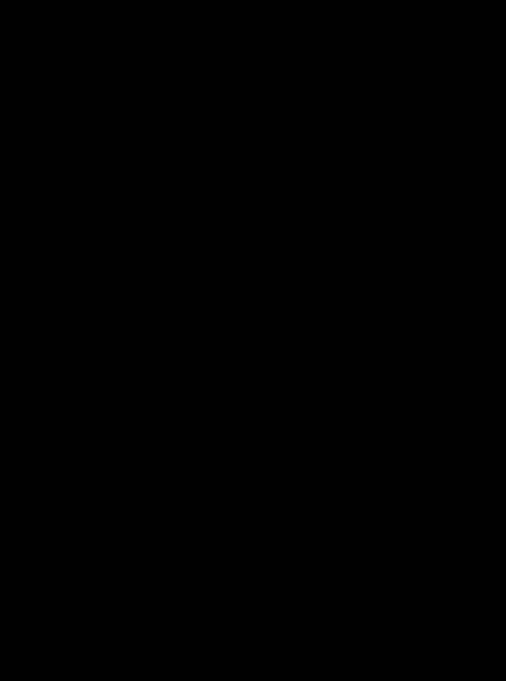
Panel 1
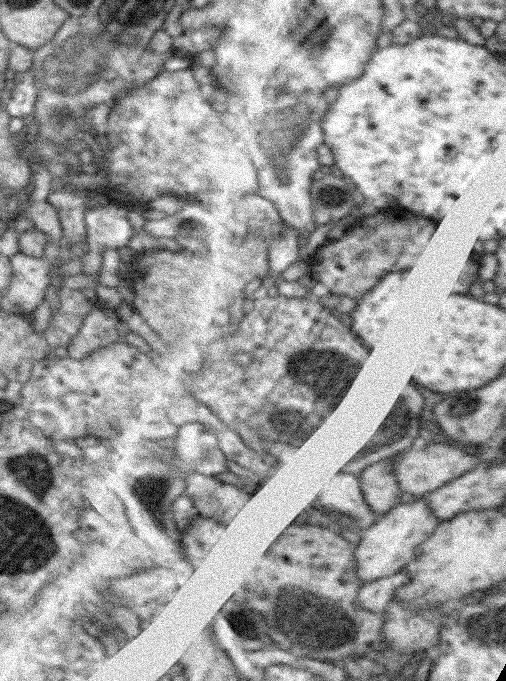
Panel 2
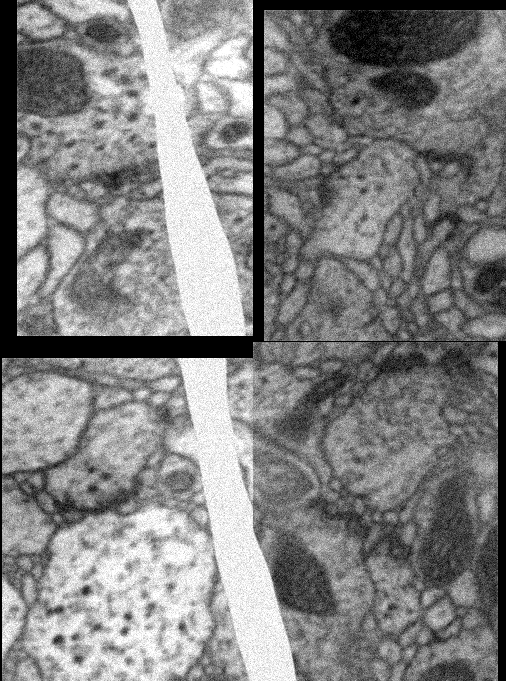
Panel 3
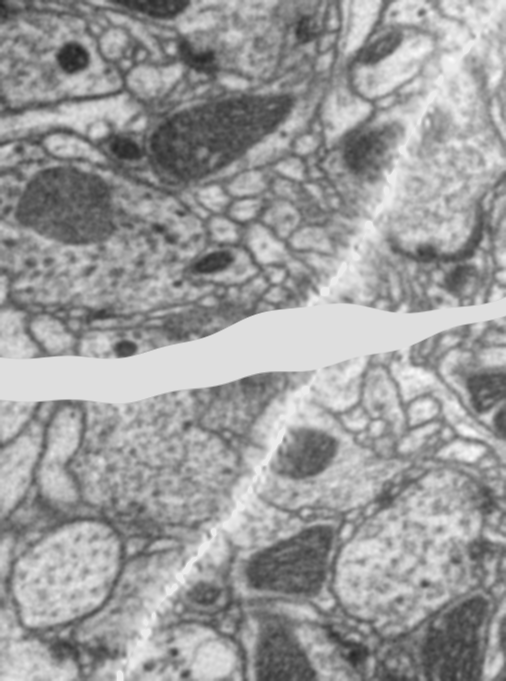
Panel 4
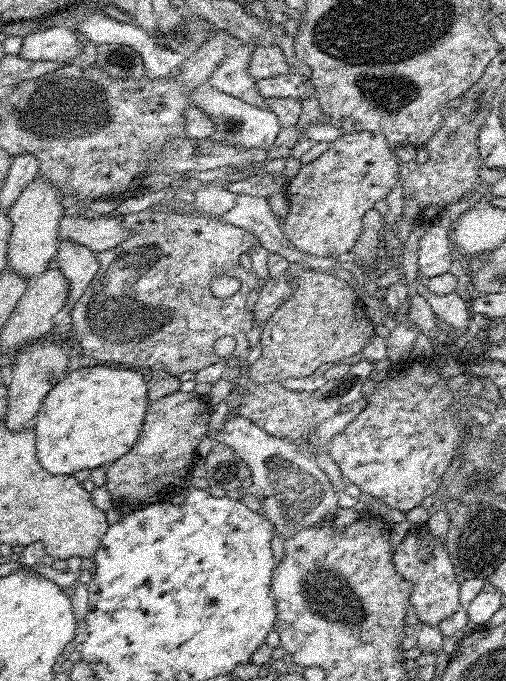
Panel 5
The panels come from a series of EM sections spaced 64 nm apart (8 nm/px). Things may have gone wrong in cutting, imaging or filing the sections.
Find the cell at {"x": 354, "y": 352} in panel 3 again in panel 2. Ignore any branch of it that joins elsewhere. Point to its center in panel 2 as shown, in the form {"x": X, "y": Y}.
{"x": 174, "y": 290}

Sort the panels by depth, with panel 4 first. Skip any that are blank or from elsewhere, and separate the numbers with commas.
4, 3, 5, 2

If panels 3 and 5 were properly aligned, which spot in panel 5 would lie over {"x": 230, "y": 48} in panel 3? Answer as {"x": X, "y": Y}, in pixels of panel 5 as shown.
{"x": 226, "y": 66}

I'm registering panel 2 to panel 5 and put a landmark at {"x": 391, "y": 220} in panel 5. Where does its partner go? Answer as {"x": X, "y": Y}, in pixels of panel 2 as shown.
{"x": 56, "y": 336}

